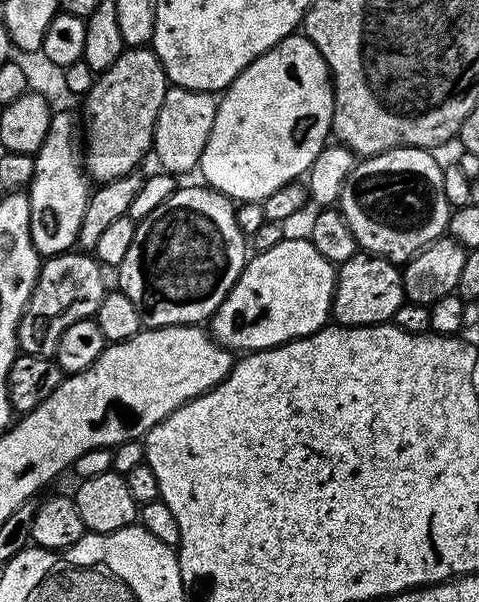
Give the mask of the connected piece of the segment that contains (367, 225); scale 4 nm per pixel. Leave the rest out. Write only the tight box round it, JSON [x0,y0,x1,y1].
[340,147,452,267]

